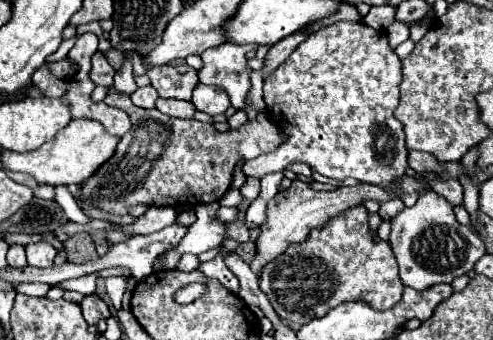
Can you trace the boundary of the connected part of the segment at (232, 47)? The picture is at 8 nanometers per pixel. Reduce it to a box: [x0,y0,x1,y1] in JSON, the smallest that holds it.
[199,42,253,110]

